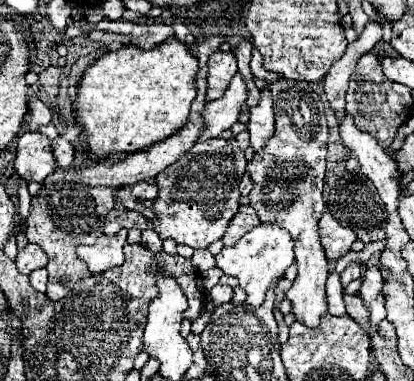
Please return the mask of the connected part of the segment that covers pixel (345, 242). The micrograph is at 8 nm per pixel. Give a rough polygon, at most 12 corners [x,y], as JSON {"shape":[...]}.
{"shape":[[329,212],[319,234],[329,262],[337,262],[357,240]]}

